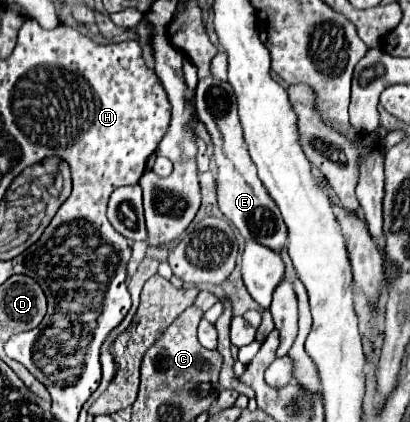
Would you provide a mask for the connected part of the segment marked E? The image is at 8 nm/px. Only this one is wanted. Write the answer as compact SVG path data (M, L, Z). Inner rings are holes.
M215 77L199 79L195 89L195 105L197 105L197 117L207 125L207 131L213 141L213 161L217 163L219 209L247 241L263 243L265 247L279 253L287 241L287 227L283 225L279 207L275 205L275 201L271 201L271 195L259 181L257 169L247 153L231 85Z

